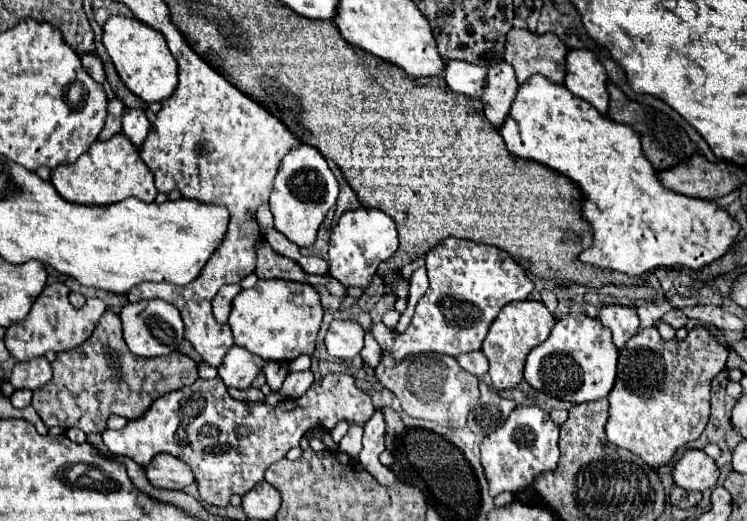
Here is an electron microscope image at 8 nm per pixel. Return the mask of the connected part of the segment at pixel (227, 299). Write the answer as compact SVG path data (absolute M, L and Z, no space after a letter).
M230 284L230 286L222 286L218 290L218 294L214 296L214 302L212 302L212 308L214 308L214 318L220 322L220 324L226 324L228 322L228 316L230 316L230 308L232 308L232 300L236 294L240 294L242 286L240 284Z

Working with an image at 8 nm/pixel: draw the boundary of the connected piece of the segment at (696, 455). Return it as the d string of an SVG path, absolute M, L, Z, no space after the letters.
M686 450L672 468L674 484L684 490L710 490L718 482L718 468L714 460L702 450Z

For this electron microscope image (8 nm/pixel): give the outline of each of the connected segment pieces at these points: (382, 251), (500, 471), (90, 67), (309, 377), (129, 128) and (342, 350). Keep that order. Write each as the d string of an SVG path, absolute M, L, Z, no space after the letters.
M358 208L344 212L338 224L330 232L330 248L328 248L328 272L340 280L346 288L356 286L366 290L374 276L376 268L382 260L388 260L398 248L396 224L390 216L380 210Z
M518 406L512 410L502 428L486 436L480 442L482 466L490 484L490 494L516 492L532 484L532 478L540 472L554 470L558 464L558 426L546 412L536 406Z
M90 54L82 56L82 66L84 66L84 70L86 70L98 84L102 84L102 82L106 80L104 68L102 68L102 60L100 60L98 56L90 56Z
M310 370L306 372L290 372L282 384L282 388L278 390L278 394L284 400L296 400L298 396L302 396L314 382L314 374Z
M130 108L124 112L122 118L122 134L126 134L134 146L142 146L142 142L146 140L150 130L150 122L146 118L144 110L138 108Z
M334 320L326 334L326 350L330 356L346 360L360 354L364 348L364 330L352 320Z

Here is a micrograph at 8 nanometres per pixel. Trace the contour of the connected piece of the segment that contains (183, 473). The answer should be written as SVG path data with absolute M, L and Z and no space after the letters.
M158 454L158 456L154 456L154 460L150 464L142 466L142 468L154 488L182 490L194 482L190 468L182 460L178 460L170 454Z

